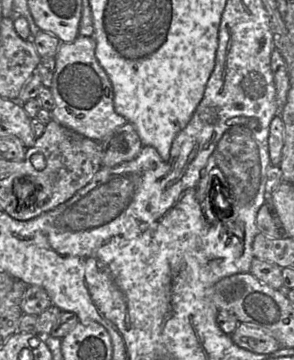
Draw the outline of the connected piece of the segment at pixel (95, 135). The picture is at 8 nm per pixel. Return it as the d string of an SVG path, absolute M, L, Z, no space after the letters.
M78 35L72 43L61 43L55 56L55 71L50 90L55 106L52 120L94 141L102 141L127 120L114 108L112 83L98 62L96 41L90 36Z

